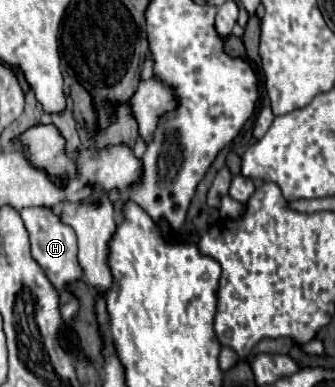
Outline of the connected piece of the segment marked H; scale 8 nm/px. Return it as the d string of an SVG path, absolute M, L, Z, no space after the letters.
M26 207L20 211L20 217L28 229L30 245L32 245L32 257L38 261L38 265L44 269L48 279L56 285L58 291L66 289L68 281L80 279L82 269L76 259L76 233L72 227L64 225L56 213L48 207Z

